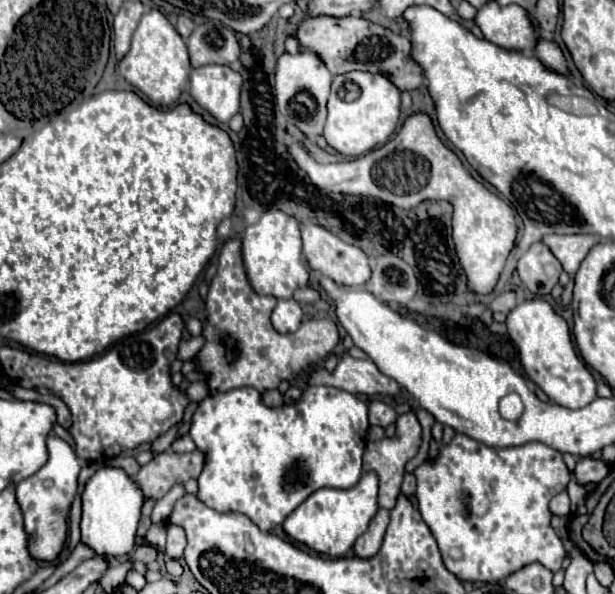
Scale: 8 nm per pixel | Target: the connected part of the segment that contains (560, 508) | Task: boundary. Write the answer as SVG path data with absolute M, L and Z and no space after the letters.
M567 491L559 493L551 501L551 511L553 511L553 515L569 515L569 495L567 495Z

